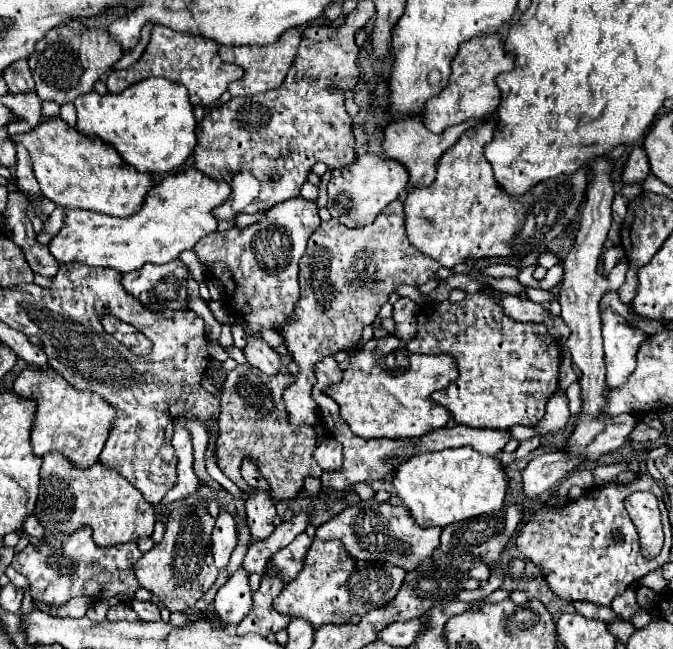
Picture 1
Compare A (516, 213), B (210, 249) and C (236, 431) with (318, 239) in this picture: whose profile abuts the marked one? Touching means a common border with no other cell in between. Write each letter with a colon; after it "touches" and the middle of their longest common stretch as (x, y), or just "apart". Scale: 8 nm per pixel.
A: touches (408, 237)
B: touches (297, 277)
C: touches (285, 412)

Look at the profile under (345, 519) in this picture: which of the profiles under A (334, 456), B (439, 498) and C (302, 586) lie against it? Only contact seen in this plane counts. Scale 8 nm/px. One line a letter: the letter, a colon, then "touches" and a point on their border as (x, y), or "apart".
A: apart
B: touches (418, 523)
C: touches (357, 558)

